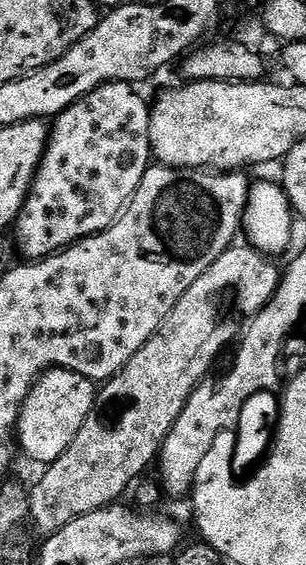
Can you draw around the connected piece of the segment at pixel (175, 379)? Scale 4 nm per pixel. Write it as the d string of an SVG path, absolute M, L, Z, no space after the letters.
M235 244L227 248L194 281L192 288L188 288L188 292L180 296L176 308L168 312L168 316L162 321L158 331L150 337L148 344L144 344L144 348L140 348L140 352L136 352L136 356L132 356L132 360L124 364L119 374L105 379L103 386L106 387L97 391L92 412L88 412L88 420L84 420L80 432L76 432L76 440L68 444L64 456L60 456L43 469L46 471L39 476L38 483L29 487L28 518L31 523L34 521L35 528L42 536L56 533L60 528L64 528L64 524L88 512L99 510L101 506L117 503L121 499L118 497L130 485L133 487L143 477L141 474L146 468L155 463L162 442L172 428L176 416L184 408L192 391L211 373L210 365L217 360L218 353L230 341L233 343L239 337L243 323L263 309L279 290L278 266L273 260L273 257L249 244Z

